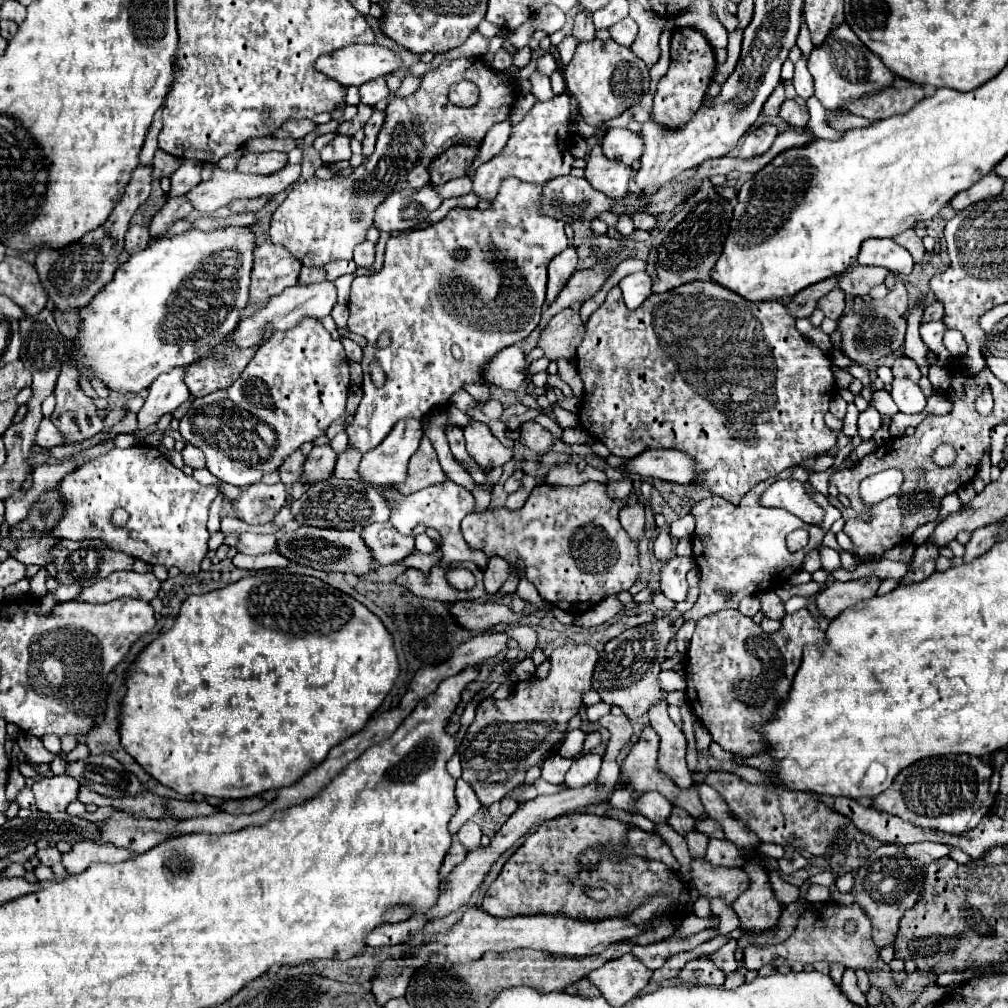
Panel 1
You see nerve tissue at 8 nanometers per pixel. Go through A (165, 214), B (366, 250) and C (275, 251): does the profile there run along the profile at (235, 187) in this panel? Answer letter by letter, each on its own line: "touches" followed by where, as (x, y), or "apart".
A: touches (188, 202)
B: apart
C: apart

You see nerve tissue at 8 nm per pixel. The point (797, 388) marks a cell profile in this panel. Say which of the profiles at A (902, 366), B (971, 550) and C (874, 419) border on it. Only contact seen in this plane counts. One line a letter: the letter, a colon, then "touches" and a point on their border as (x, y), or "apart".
A: apart
B: apart
C: apart

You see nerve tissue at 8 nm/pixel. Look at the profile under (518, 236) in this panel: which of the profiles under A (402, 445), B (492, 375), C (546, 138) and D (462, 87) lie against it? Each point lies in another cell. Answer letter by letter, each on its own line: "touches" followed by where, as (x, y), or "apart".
A: touches (390, 431)
B: touches (493, 356)
C: touches (516, 178)
D: apart

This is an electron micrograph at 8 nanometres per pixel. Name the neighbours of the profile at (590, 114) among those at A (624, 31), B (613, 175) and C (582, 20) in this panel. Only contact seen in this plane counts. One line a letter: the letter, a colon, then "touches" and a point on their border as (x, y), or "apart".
A: touches (620, 44)
B: apart
C: touches (586, 40)

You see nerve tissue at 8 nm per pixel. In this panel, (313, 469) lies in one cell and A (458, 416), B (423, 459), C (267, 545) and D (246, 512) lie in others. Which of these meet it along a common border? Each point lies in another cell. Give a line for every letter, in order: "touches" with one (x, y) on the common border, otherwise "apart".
A: apart
B: apart
C: apart
D: apart

